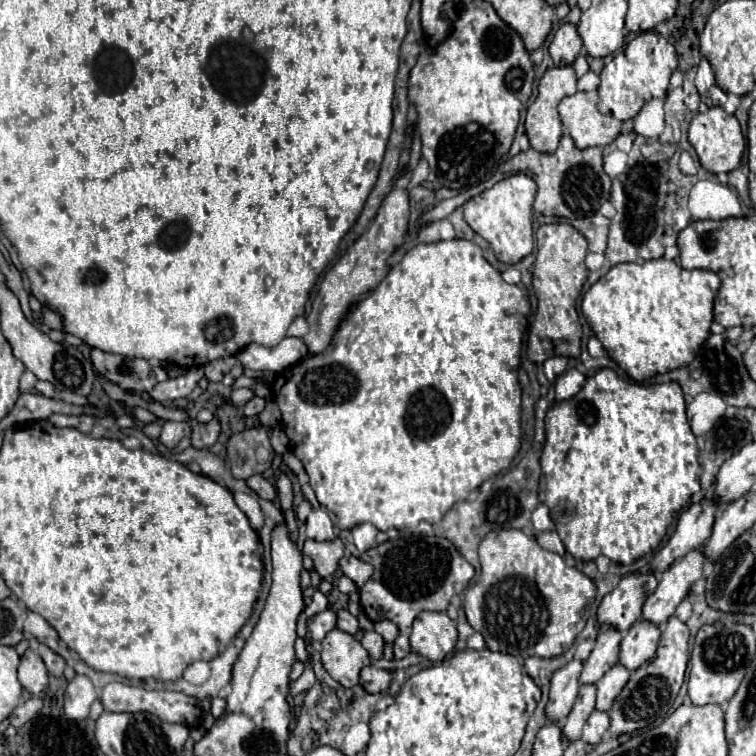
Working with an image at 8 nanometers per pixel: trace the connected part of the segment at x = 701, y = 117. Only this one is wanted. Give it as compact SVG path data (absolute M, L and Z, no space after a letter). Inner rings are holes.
M719 106L709 108L709 112L705 112L705 114L699 112L691 120L691 126L689 126L689 142L693 144L693 148L695 148L697 156L699 156L701 166L705 170L713 172L713 174L735 170L739 166L741 156L743 156L743 150L745 150L745 138L743 138L743 132L741 132L741 126L739 126L737 118L731 116L731 114L727 114Z

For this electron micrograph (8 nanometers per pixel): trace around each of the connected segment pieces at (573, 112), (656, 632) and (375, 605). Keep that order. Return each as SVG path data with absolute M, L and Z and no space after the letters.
M577 92L559 104L563 132L567 132L577 148L607 146L619 132L621 122L597 110L597 92Z
M637 620L623 636L621 640L621 652L619 652L619 664L623 664L627 670L635 670L643 666L647 660L655 656L657 642L659 642L661 630L645 620Z
M409 536L387 540L359 556L367 560L375 572L359 590L361 606L371 622L387 618L397 624L399 636L393 644L395 658L401 660L411 652L409 634L411 622L423 610L445 612L451 596L461 594L475 576L475 570L457 548L445 538L429 538L429 536Z

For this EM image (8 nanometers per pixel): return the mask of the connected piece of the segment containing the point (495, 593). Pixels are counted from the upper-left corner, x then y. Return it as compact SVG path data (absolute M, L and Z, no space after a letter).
M521 530L489 532L479 544L481 576L465 592L465 614L469 624L483 634L485 644L493 652L511 654L515 658L555 658L571 648L575 636L585 628L589 618L587 606L595 600L595 584L577 568L569 568L555 552L543 550L535 538Z

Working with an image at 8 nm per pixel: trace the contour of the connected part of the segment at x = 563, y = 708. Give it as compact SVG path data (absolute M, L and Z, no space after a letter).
M571 660L567 666L559 668L553 678L551 678L551 692L549 692L549 702L545 706L547 720L551 722L563 722L579 694L579 674L581 674L583 664L577 660Z

